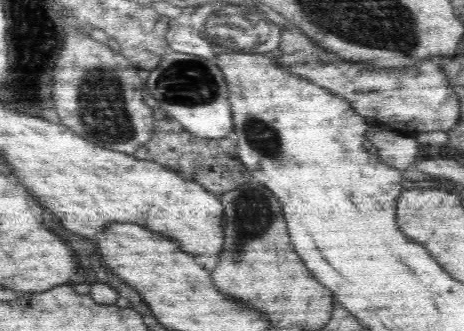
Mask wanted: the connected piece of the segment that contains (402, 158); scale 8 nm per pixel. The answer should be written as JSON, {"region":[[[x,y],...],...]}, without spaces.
{"region":[[[384,129],[382,132],[367,133],[366,139],[371,141],[379,160],[400,170],[410,167],[423,155],[423,147],[414,136]]]}

